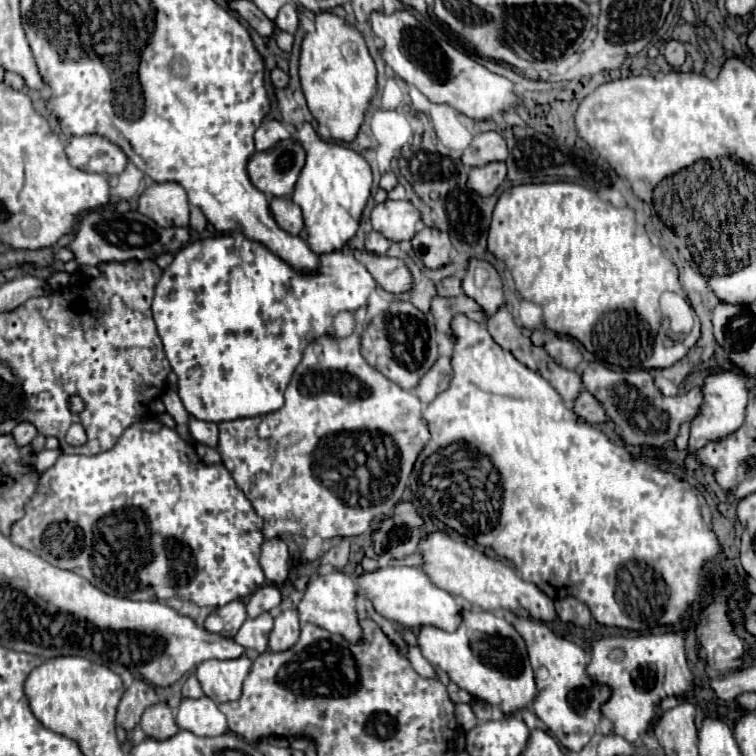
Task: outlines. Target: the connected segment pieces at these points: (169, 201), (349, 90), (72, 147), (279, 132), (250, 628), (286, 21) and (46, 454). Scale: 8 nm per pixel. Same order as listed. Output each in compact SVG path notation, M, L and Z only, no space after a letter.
M175 182L149 186L139 198L139 212L163 228L189 228L189 200L185 190Z
M321 12L315 16L315 26L317 30L313 34L305 34L303 46L301 46L301 60L299 60L299 76L301 76L301 86L303 94L307 100L307 106L315 120L319 124L327 124L331 130L331 138L343 140L343 142L353 142L357 138L357 132L365 120L365 112L371 106L373 96L377 94L377 70L375 62L369 56L369 50L365 46L363 36L357 32L357 28L347 26L343 18L331 14L331 12Z
M97 134L71 136L69 140L65 140L65 150L69 162L85 172L115 176L121 174L129 162L117 144Z
M267 120L267 122L263 122L263 124L257 128L257 132L255 132L255 148L257 148L259 152L269 150L269 148L273 148L277 142L281 142L281 140L285 140L285 138L289 138L289 136L291 136L291 132L285 128L285 124L281 124L281 122L277 122L277 120Z
M263 612L263 616L247 618L233 640L241 644L245 650L263 654L267 652L267 640L269 640L271 628L273 628L273 616L269 612Z
M285 4L285 6L279 10L279 14L277 14L277 18L275 18L275 24L277 24L281 30L285 30L285 32L295 34L295 30L299 28L297 6L295 6L295 4Z
M41 450L39 454L37 454L37 462L35 462L35 468L39 470L39 472L45 472L47 468L51 468L53 464L55 464L55 460L59 458L59 454L61 454L61 450Z

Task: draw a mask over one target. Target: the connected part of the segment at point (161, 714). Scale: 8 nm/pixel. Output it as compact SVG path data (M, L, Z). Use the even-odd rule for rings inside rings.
M159 702L151 708L147 708L147 712L141 718L141 728L143 728L145 736L153 738L153 740L167 740L179 732L173 712L165 702Z

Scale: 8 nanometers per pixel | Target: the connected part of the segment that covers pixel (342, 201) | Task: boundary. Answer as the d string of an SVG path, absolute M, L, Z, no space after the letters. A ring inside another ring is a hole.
M303 124L293 134L307 152L303 172L295 184L293 202L301 208L307 242L315 254L329 254L343 250L347 242L357 234L363 210L371 196L371 166L361 154L339 144L323 142L311 124Z

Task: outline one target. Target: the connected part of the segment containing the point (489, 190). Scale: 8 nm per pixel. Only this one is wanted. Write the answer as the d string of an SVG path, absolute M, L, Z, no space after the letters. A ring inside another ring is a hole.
M491 162L485 166L473 168L469 174L467 186L479 192L479 196L491 196L505 178L507 178L505 162Z

